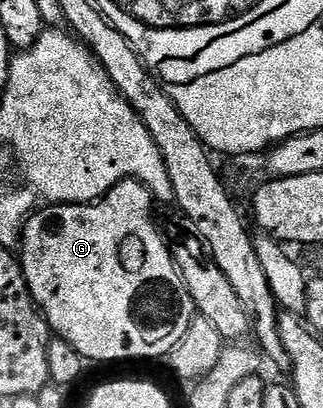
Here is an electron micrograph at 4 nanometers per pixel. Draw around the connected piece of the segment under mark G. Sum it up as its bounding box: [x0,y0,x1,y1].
[19,179,195,363]

